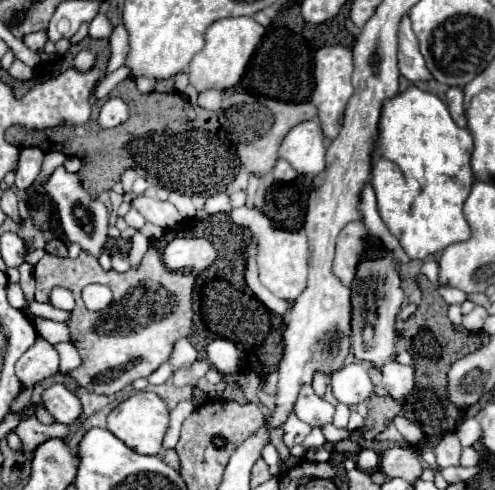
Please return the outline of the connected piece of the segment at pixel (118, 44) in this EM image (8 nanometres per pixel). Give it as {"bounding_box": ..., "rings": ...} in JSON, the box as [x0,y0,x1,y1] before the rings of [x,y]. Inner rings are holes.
{"bounding_box":[106,24,128,74],"rings":[[[118,24],[114,28],[114,32],[110,36],[110,48],[112,48],[112,56],[110,56],[106,74],[114,72],[118,66],[122,66],[128,56],[128,30],[124,28],[124,24]]]}

